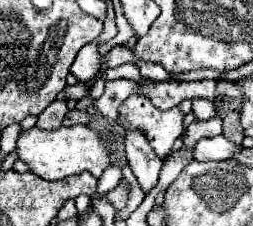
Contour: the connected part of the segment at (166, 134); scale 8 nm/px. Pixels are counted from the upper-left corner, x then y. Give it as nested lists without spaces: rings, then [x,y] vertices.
[[[139,94],[129,96],[121,104],[117,122],[123,126],[141,128],[161,160],[171,154],[175,140],[183,134],[183,114],[179,108],[163,112],[155,108],[149,98]]]

